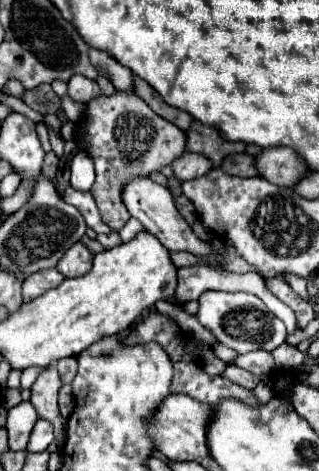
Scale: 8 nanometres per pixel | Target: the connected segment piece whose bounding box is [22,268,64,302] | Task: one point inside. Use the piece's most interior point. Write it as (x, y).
(37, 284)

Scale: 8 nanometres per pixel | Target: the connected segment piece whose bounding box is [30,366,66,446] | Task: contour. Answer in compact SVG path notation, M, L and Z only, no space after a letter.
M50 366L50 368L42 370L40 376L36 378L36 382L32 386L30 402L34 404L40 418L54 424L56 442L62 446L64 436L66 436L66 418L62 418L60 408L58 408L58 392L60 392L60 388L62 388L62 380L58 376L58 370L56 370L56 366Z

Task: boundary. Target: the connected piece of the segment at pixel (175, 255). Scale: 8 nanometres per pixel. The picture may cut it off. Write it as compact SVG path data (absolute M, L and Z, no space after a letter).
M170 252L170 256L172 256L172 262L174 262L176 268L190 266L190 264L200 264L200 258L196 258L190 252Z

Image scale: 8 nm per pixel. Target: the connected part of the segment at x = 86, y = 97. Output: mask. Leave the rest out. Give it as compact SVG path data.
M76 76L74 80L68 82L68 96L78 100L78 102L90 102L90 98L96 98L98 94L102 94L102 92L100 92L100 88L98 88L98 84L94 80Z

